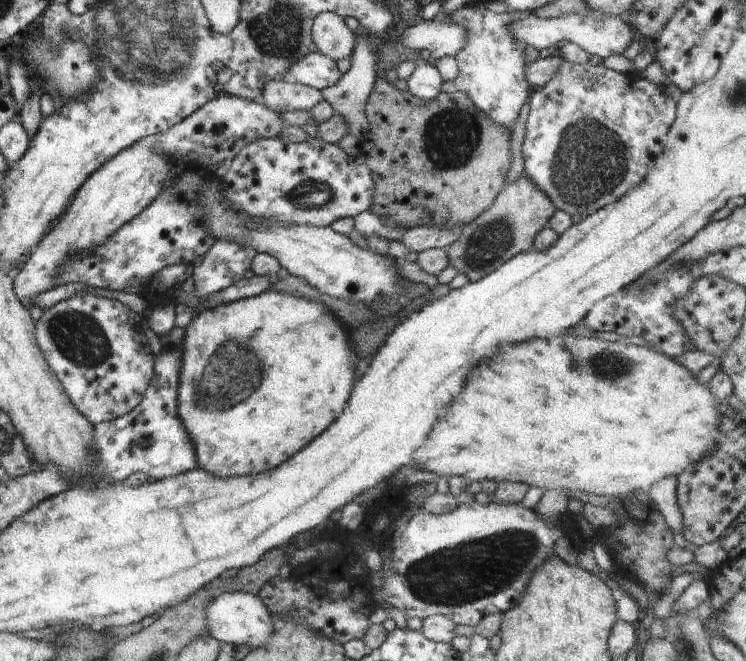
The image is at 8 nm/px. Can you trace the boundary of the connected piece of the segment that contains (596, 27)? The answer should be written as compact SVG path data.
M593 10L588 15L573 14L547 19L541 19L531 14L514 22L510 26L510 30L518 40L526 42L527 46L532 46L538 51L542 48L557 48L560 43L572 42L589 55L600 56L603 59L615 54L624 54L624 50L637 38L636 32L626 22L625 17L602 15L598 10Z

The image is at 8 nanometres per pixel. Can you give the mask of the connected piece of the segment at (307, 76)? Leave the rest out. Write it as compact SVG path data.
M316 52L303 56L292 65L283 80L313 86L321 91L336 84L342 75L335 60Z

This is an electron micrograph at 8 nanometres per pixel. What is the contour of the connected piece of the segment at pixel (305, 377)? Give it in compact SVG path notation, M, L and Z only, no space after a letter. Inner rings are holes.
M266 290L255 297L238 299L223 305L218 304L214 308L202 309L186 325L178 384L178 416L184 430L188 432L194 443L197 467L220 478L248 476L249 474L260 474L266 470L274 470L284 460L288 460L290 456L294 456L296 452L308 446L342 414L348 404L352 386L354 386L356 362L358 361L352 334L340 324L340 319L337 319L330 308L320 300L309 301L303 297L290 296L287 292Z

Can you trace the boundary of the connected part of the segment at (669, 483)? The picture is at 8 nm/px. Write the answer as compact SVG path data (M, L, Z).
M664 476L656 480L646 491L647 495L657 504L671 530L681 530L682 514L676 502L677 476Z

